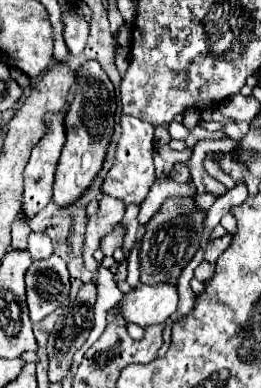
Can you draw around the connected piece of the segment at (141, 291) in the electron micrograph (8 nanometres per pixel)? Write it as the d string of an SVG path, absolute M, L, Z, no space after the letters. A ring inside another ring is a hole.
M155 284L137 286L121 298L121 316L125 322L135 322L141 328L149 324L165 322L177 310L179 294L177 284Z

